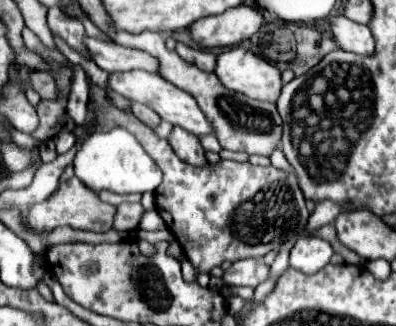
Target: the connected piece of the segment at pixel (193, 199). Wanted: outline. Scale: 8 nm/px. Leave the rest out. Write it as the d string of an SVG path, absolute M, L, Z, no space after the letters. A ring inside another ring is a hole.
M91 86L93 104L99 110L99 122L91 130L109 130L115 126L127 128L135 138L147 148L147 154L157 162L163 170L163 182L155 190L155 208L159 216L165 220L167 228L173 232L177 242L181 244L187 260L199 270L209 272L213 266L221 266L221 262L243 260L243 258L263 258L271 250L279 250L281 244L303 238L303 236L319 236L329 240L335 252L339 252L347 264L363 266L365 260L353 250L341 246L335 238L335 228L325 224L317 228L313 234L307 234L309 210L303 200L303 192L295 174L279 172L269 166L253 166L251 162L233 162L219 160L217 164L191 166L177 158L167 140L157 138L151 128L139 122L135 116L123 114L119 108L111 106L105 100L105 90ZM281 178L281 192L279 192Z

